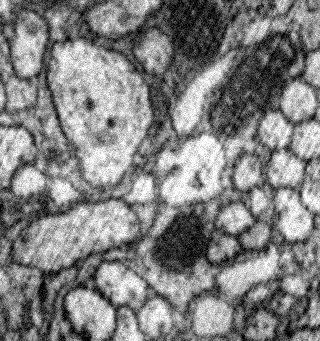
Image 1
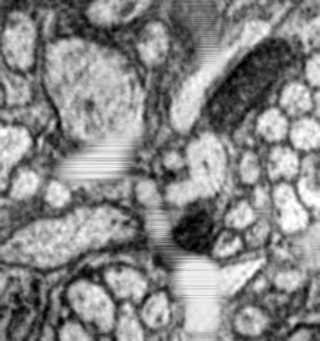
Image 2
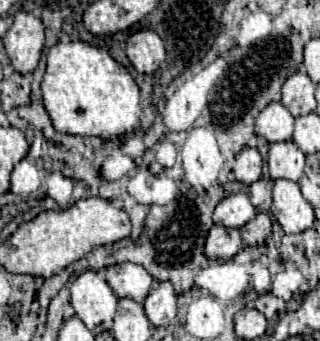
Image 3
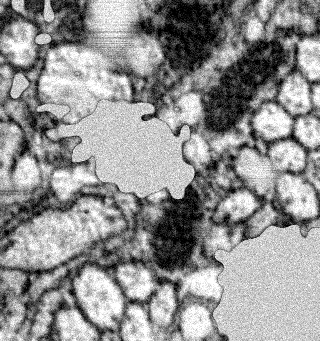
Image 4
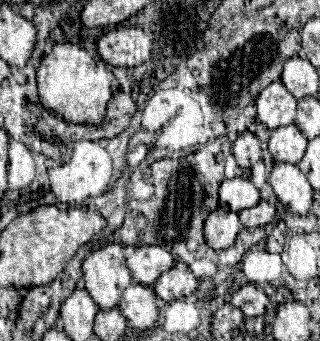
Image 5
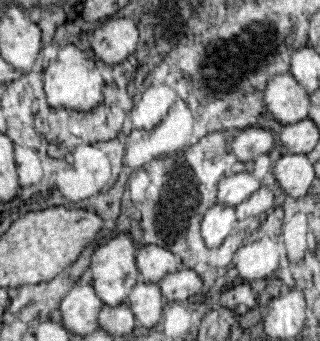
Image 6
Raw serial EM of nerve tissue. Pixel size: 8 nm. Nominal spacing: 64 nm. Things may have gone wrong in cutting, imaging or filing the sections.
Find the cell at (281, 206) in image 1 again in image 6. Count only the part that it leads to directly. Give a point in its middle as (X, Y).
(293, 168)

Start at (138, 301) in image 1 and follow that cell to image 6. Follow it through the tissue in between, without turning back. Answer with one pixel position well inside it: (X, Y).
(153, 262)

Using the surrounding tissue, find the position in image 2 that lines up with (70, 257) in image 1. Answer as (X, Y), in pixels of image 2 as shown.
(67, 256)

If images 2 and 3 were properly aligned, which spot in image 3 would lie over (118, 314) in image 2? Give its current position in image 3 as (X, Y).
(117, 315)

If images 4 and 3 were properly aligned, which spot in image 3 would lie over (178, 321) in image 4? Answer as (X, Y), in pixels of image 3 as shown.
(180, 316)

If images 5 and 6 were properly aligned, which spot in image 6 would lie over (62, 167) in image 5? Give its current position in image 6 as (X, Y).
(68, 170)

